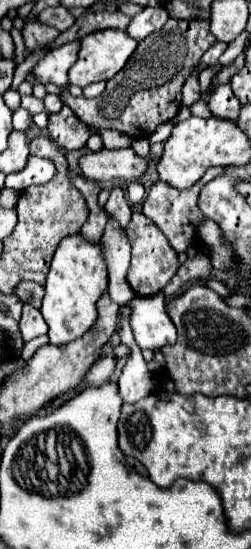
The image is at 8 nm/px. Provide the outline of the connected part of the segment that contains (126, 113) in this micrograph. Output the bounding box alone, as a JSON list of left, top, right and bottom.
[61,20,215,138]

